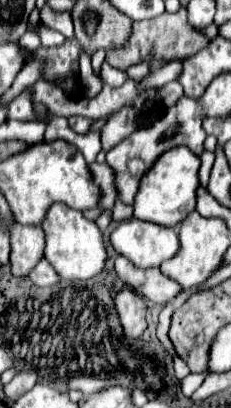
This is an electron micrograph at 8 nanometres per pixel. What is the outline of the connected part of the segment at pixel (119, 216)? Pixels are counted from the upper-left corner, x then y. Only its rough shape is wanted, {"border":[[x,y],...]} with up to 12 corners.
{"border":[[117,199],[112,210],[113,221],[124,221],[132,207]]}

